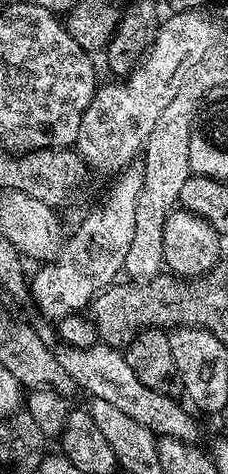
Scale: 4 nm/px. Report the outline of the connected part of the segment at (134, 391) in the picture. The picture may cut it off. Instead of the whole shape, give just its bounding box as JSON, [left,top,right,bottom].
[55,342,199,443]

